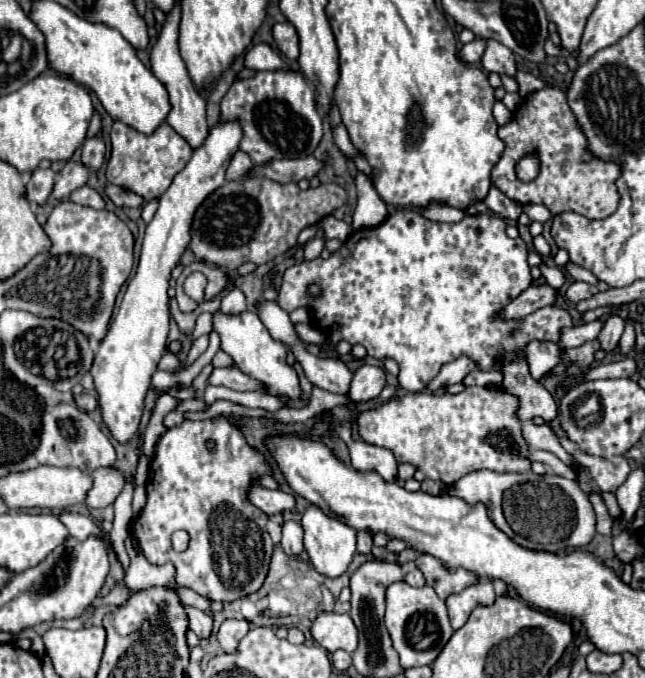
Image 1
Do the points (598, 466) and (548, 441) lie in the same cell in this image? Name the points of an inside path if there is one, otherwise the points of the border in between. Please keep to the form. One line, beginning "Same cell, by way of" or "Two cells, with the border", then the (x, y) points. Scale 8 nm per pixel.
Two cells, with the border (558, 436), (557, 439), (559, 439), (561, 445), (565, 448), (565, 451), (567, 451), (567, 453), (570, 453), (576, 459), (577, 463)

